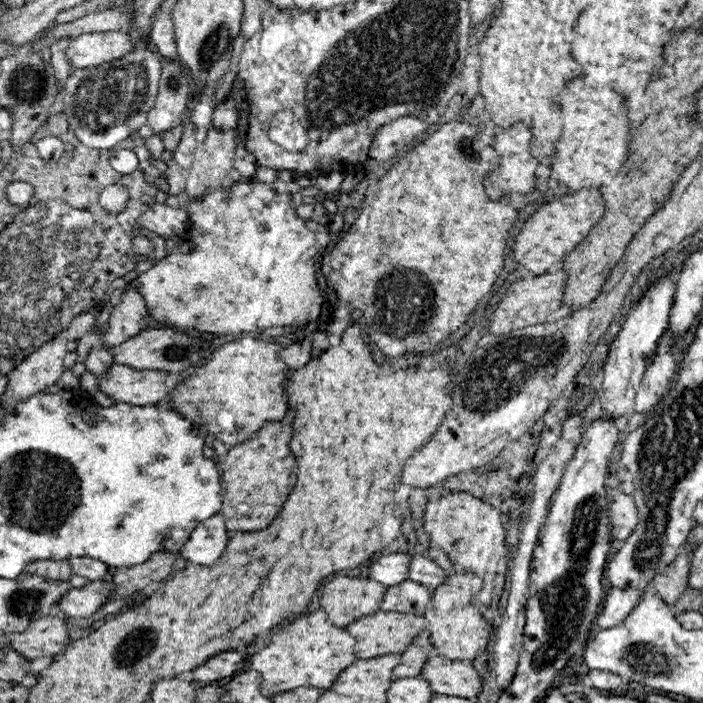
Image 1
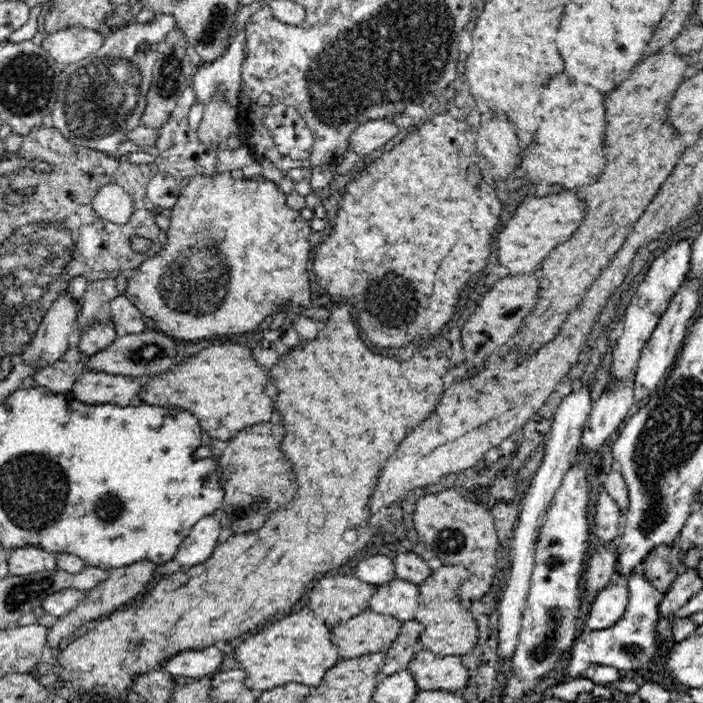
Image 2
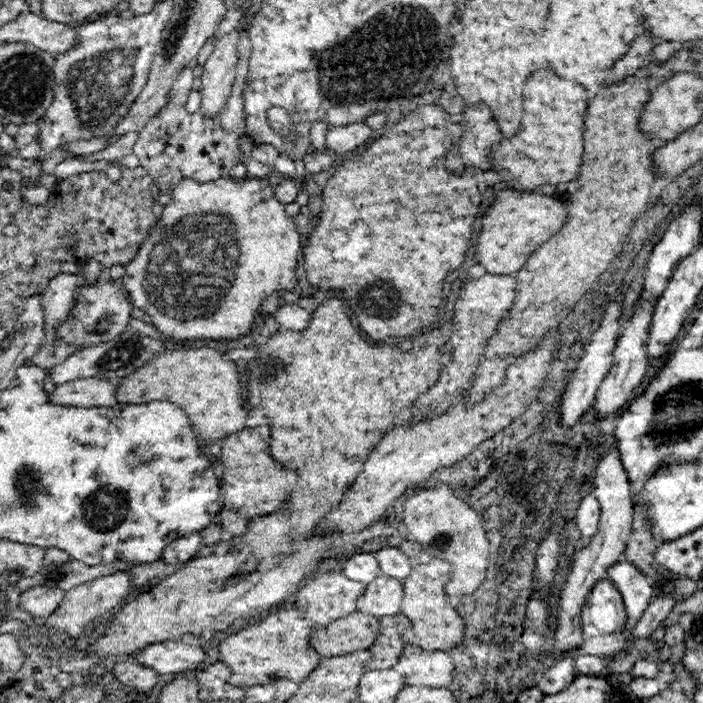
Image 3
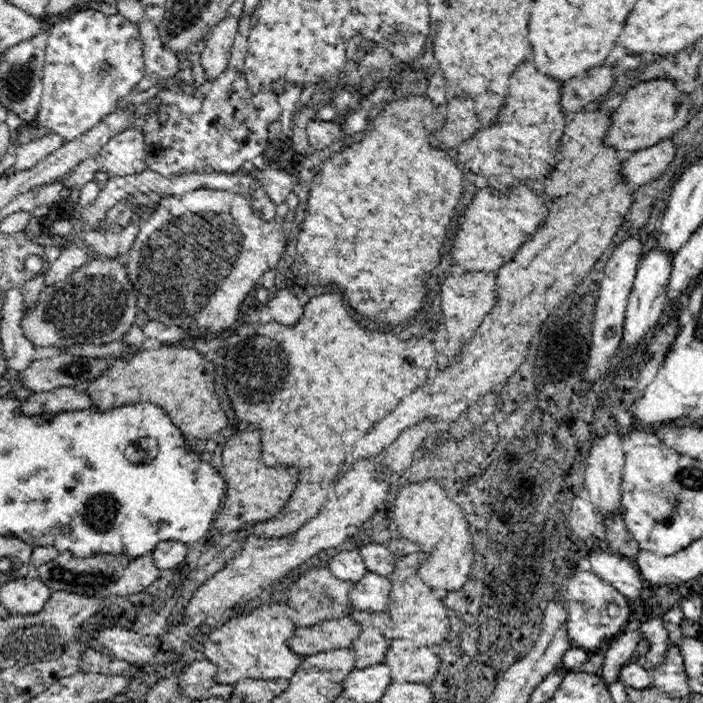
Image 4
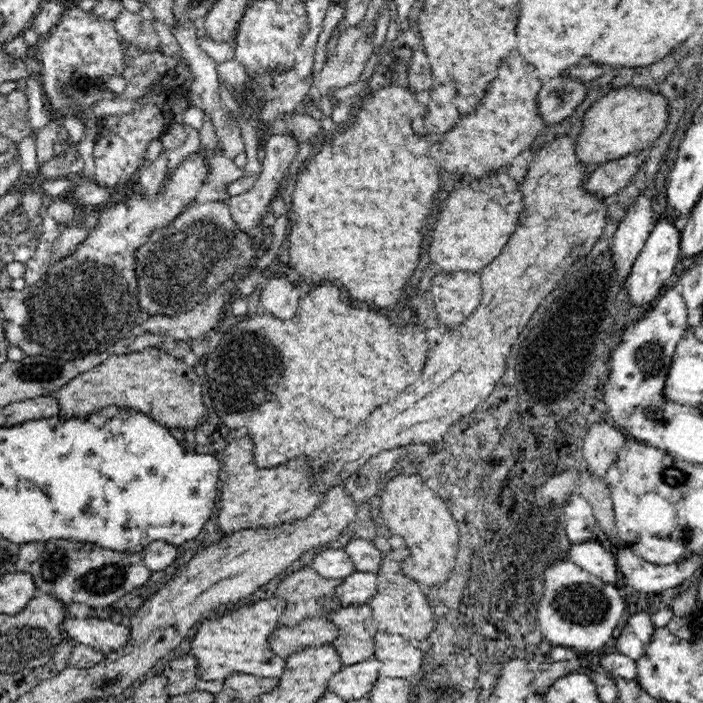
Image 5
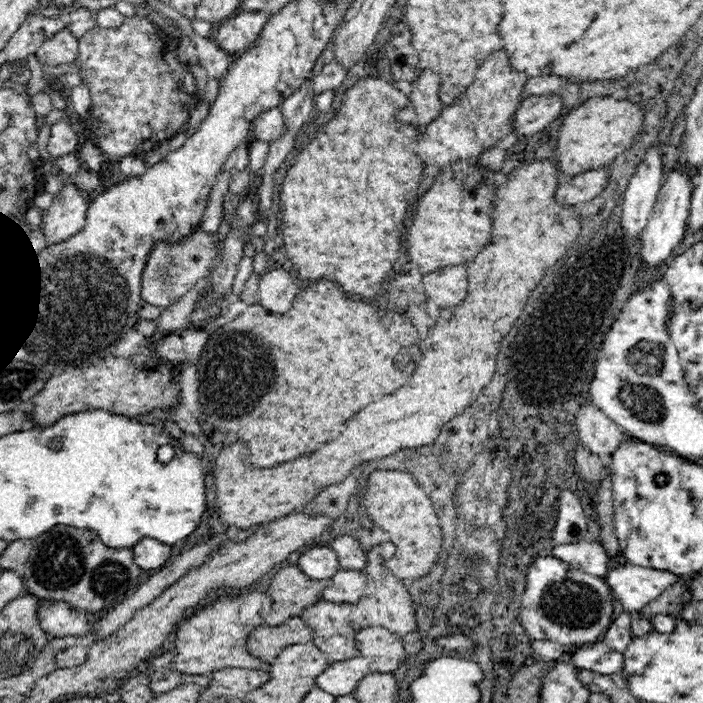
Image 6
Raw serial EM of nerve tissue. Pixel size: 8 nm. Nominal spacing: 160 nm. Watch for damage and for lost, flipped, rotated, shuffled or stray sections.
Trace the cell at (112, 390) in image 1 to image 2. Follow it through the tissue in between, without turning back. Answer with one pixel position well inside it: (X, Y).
(91, 387)

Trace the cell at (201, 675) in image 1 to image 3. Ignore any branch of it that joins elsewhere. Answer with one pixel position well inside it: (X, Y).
(168, 657)

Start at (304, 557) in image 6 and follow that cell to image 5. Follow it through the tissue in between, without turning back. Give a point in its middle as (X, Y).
(337, 565)

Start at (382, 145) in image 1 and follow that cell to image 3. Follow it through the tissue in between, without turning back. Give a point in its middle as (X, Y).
(344, 139)

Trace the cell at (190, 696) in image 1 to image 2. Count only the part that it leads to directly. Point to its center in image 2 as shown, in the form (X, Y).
(156, 686)

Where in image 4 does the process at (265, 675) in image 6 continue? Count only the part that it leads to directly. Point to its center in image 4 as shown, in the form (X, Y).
(259, 695)

